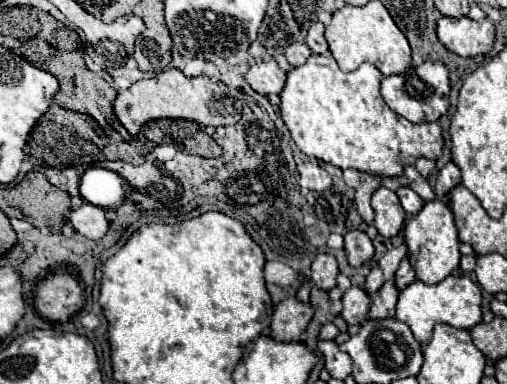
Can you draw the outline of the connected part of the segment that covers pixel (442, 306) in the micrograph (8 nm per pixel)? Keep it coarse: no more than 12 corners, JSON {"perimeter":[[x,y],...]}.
{"perimeter":[[465,273],[401,289],[395,317],[427,345],[437,323],[471,329],[481,289]]}

